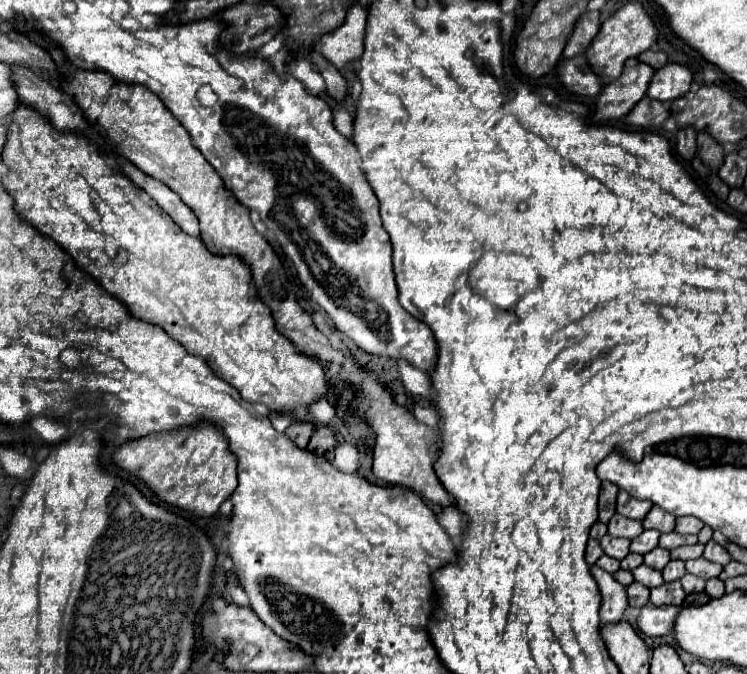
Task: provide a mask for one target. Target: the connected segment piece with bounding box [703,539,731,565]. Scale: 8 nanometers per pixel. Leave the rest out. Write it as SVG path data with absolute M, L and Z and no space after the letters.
M713 539L705 545L705 553L703 553L705 559L713 561L713 563L719 563L719 565L727 565L731 561L729 553L725 553L725 549L721 545L717 545Z

